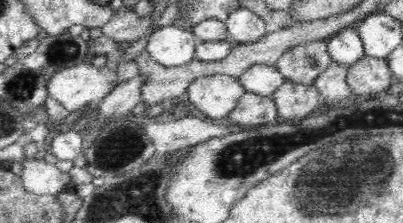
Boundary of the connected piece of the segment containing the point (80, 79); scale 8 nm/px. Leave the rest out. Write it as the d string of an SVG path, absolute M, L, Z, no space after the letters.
M82 62L77 66L53 72L46 81L45 89L48 97L59 101L71 112L89 103L94 105L101 102L119 83L121 80L117 71Z

